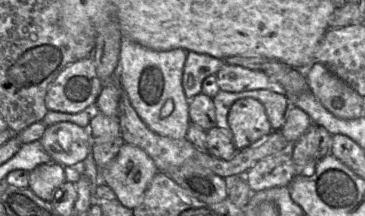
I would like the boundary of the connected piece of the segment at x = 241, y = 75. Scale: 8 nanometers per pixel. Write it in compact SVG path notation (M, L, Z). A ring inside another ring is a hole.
M225 64L216 75L217 84L223 91L240 92L268 89L286 95L283 86L270 78L264 71L251 70L239 65Z

